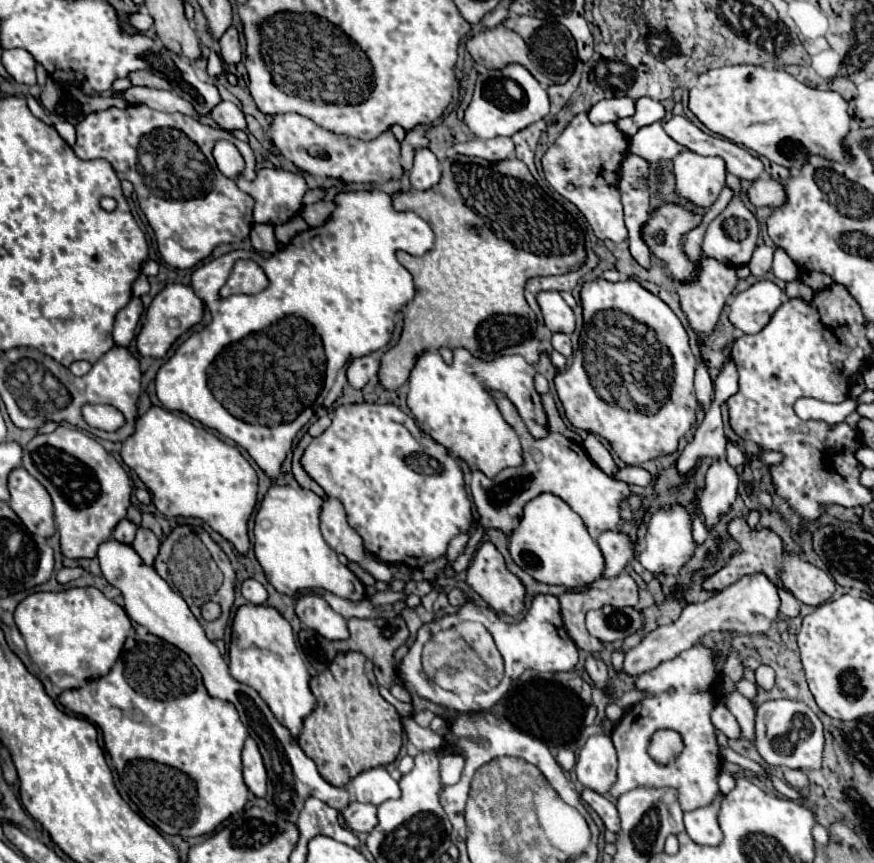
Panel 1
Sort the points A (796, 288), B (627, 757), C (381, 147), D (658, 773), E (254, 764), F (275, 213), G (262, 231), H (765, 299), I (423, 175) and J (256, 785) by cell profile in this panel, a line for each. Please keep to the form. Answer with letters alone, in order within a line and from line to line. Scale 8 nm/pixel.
A
B D
C
E J
F
G
H
I

